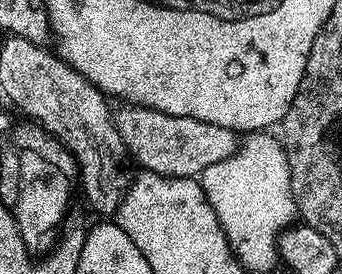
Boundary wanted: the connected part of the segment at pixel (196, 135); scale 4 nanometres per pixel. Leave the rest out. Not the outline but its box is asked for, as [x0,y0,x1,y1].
[112,104,238,178]

